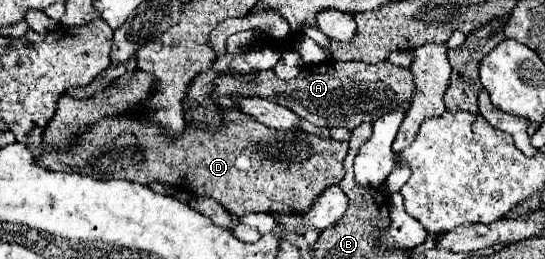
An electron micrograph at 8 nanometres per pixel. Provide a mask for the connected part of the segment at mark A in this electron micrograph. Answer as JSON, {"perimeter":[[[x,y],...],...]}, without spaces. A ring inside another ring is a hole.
{"perimeter":[[[327,61],[323,65],[305,65],[291,81],[281,81],[273,71],[263,71],[253,75],[225,75],[215,83],[215,97],[219,97],[223,109],[235,107],[233,95],[263,97],[293,109],[301,119],[307,119],[319,127],[347,127],[349,131],[361,123],[373,123],[385,111],[409,101],[413,91],[415,87],[411,71],[395,67],[389,61],[375,65]]]}

